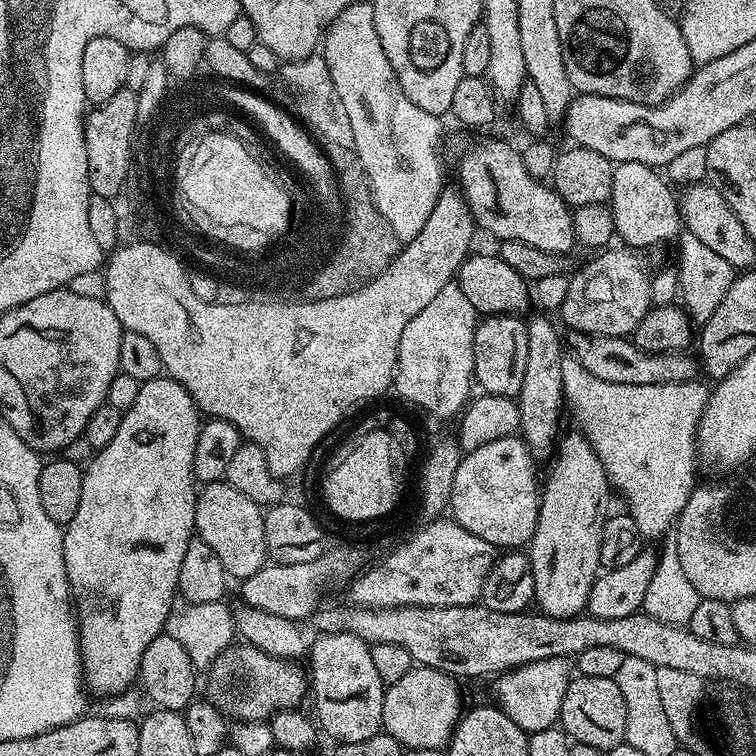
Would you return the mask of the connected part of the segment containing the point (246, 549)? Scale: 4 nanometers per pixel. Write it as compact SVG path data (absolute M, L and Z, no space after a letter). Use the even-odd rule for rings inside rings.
M226 482L205 484L196 494L196 523L195 535L222 562L224 569L228 571L229 577L243 582L250 578L250 574L258 574L265 564L269 563L268 547L266 546L266 530L264 529L265 509L261 505L250 502L246 494L234 490Z

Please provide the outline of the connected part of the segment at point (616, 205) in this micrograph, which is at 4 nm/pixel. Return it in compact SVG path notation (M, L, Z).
M628 162L615 165L609 208L614 214L616 236L627 247L644 249L658 242L675 241L682 231L679 199L657 169L648 164Z

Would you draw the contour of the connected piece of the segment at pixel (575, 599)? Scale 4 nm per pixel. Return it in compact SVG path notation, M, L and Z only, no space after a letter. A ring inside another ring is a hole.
M580 430L567 432L565 431L559 437L555 445L556 461L553 462L552 469L548 472L548 481L543 481L542 484L538 524L532 535L531 545L526 552L528 559L532 561L534 590L536 591L535 603L537 605L540 603L539 611L543 615L557 618L578 616L587 609L592 583L601 571L602 526L608 521L610 515L610 509L608 509L610 485L598 454L592 449L591 442L587 440L583 432Z

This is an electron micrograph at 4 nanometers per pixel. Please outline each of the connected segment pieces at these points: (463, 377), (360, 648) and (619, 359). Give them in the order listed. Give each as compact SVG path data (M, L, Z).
M453 282L442 286L437 296L422 309L414 314L402 330L402 338L398 342L396 355L396 370L394 373L394 392L408 404L417 404L424 412L432 416L455 417L467 405L470 399L468 391L474 388L474 330L478 323L478 314L474 306L462 294L459 283Z
M326 632L310 644L310 692L316 695L315 719L319 727L336 742L362 742L382 728L382 702L385 685L378 678L371 647L353 632Z
M569 331L566 344L575 360L594 378L605 382L629 383L632 386L650 386L656 383L686 383L697 379L698 360L683 352L644 352L627 336L591 336L585 332Z

